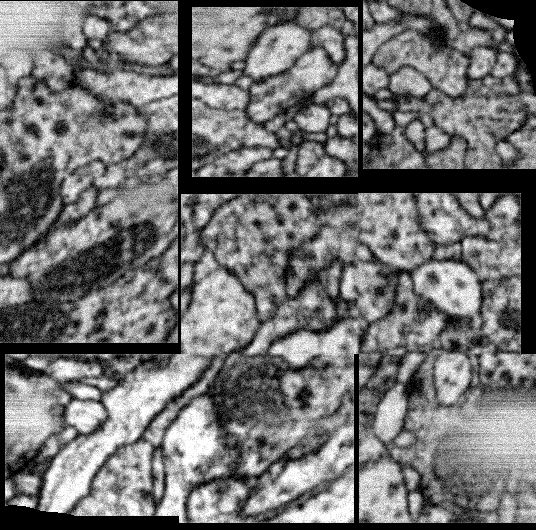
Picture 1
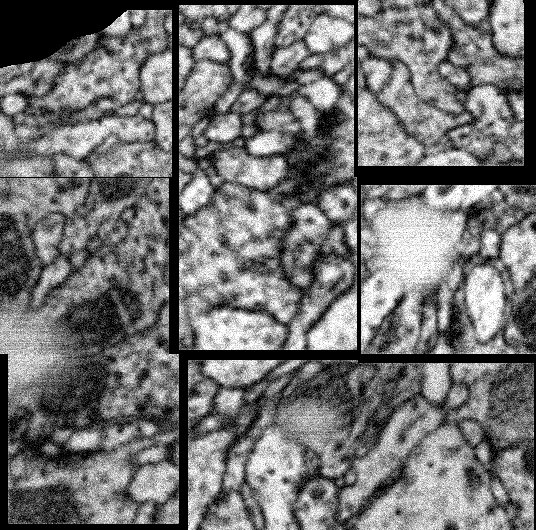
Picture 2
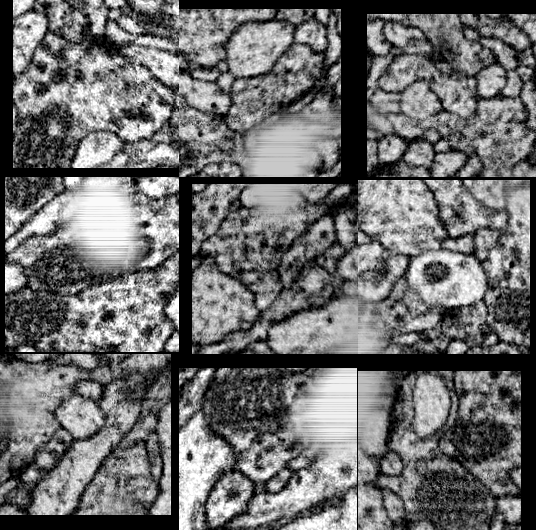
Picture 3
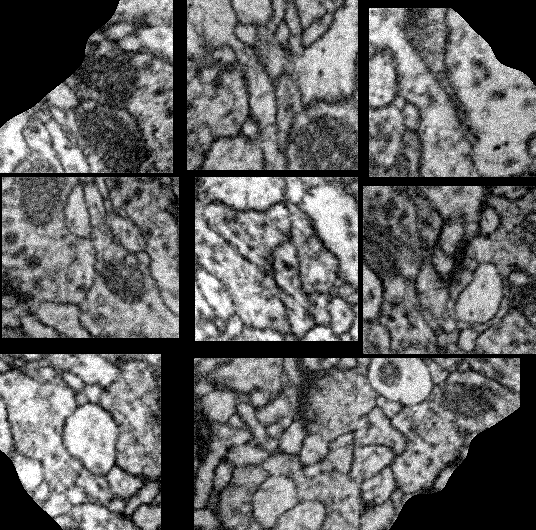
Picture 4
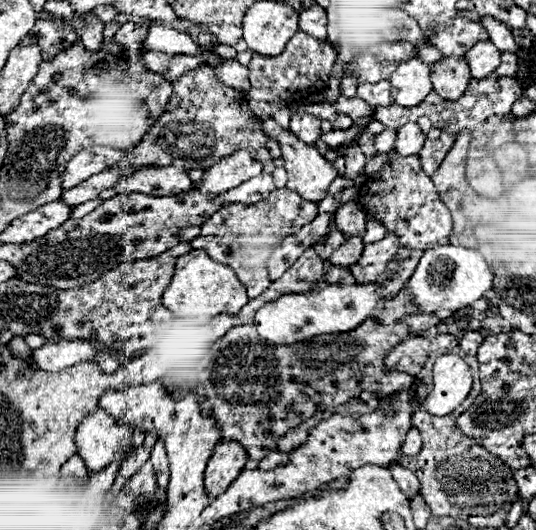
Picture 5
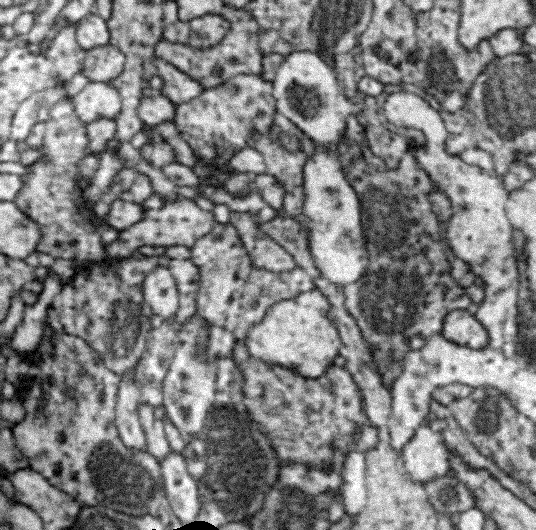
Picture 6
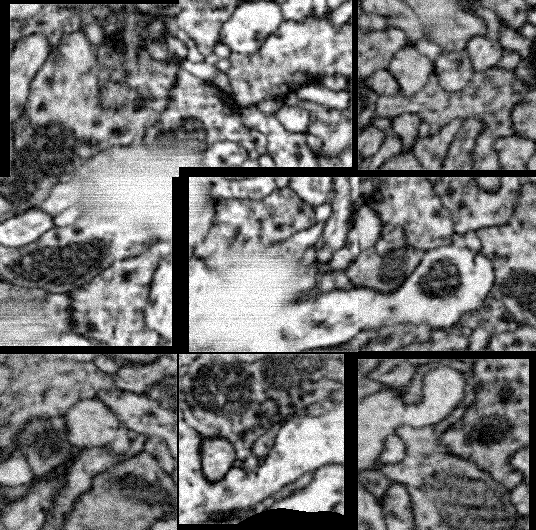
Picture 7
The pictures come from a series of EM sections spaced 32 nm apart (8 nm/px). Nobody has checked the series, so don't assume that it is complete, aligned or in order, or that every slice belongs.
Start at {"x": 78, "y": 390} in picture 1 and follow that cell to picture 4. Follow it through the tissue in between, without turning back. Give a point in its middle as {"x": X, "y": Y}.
{"x": 247, "y": 35}

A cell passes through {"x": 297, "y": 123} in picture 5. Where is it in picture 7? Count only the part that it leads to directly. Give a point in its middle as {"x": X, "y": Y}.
{"x": 293, "y": 119}

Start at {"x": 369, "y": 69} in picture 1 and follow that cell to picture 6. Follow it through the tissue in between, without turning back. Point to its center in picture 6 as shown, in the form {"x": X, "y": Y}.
{"x": 101, "y": 131}

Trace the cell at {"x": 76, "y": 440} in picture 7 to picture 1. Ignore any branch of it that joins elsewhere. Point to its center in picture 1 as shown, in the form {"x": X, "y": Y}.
{"x": 86, "y": 416}

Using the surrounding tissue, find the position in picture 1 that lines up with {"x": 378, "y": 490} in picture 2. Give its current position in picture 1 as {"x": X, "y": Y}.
{"x": 303, "y": 496}

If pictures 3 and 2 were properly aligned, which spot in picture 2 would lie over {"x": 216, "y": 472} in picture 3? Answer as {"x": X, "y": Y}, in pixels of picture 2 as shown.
{"x": 297, "y": 477}

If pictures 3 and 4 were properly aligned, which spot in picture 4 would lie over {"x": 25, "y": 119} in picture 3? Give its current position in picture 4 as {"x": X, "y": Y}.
{"x": 14, "y": 193}

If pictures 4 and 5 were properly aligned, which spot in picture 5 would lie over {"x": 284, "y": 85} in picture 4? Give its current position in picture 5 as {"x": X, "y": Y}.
{"x": 169, "y": 387}

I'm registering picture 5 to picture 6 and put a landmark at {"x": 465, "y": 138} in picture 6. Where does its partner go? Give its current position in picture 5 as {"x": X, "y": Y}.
{"x": 431, "y": 433}

